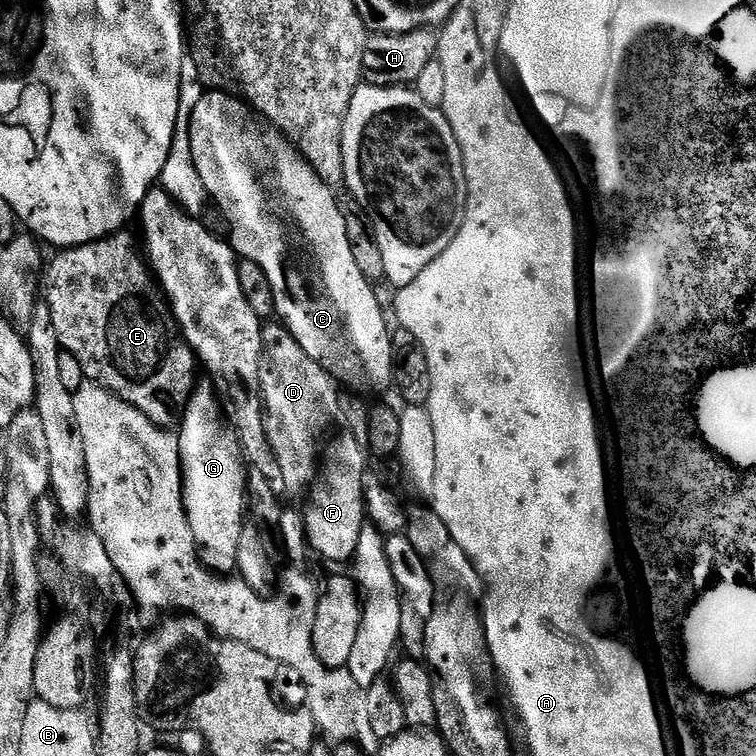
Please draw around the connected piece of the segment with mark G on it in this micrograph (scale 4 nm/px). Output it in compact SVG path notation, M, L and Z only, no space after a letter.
M197 383L196 389L184 407L179 421L180 475L184 477L184 509L190 522L190 530L196 539L200 562L213 574L232 574L238 562L238 538L246 523L246 461L240 450L240 442L230 431L226 416L220 413L220 400L210 385Z

